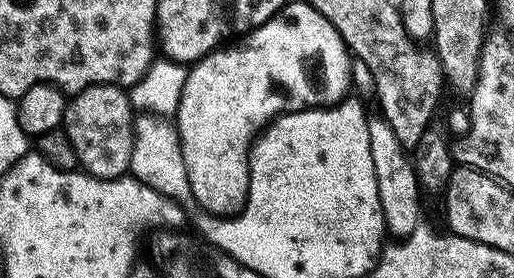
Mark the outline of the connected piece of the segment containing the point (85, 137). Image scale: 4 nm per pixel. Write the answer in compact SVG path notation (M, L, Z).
M93 84L83 92L73 93L66 105L62 127L76 150L81 171L101 180L115 180L130 171L136 112L131 107L127 89L117 84Z

